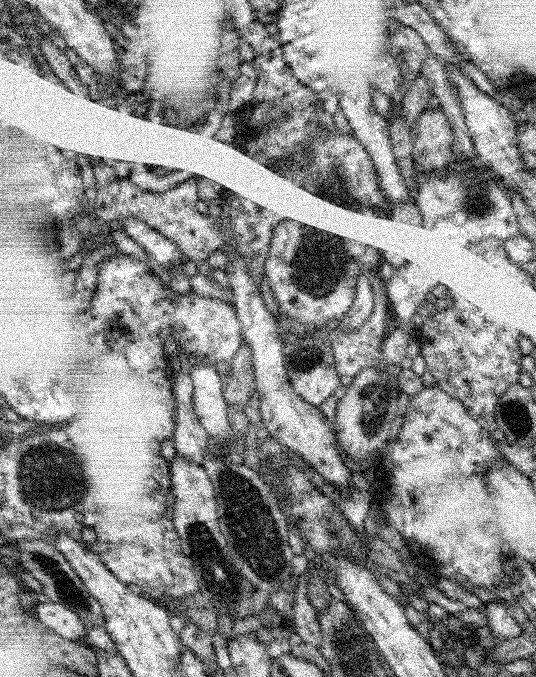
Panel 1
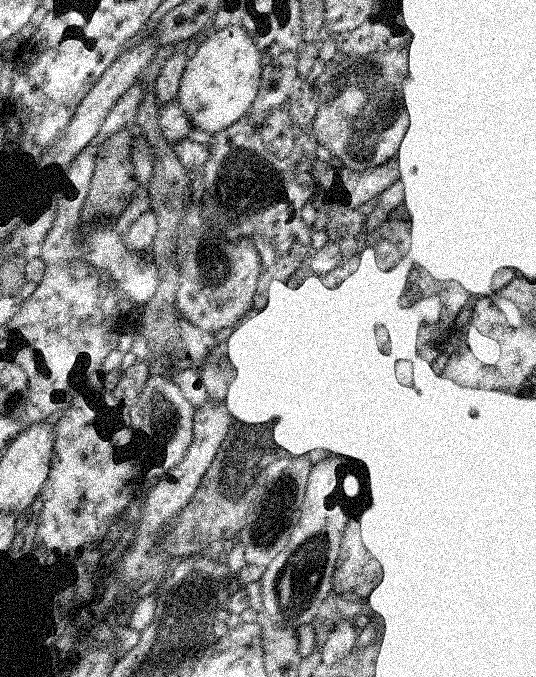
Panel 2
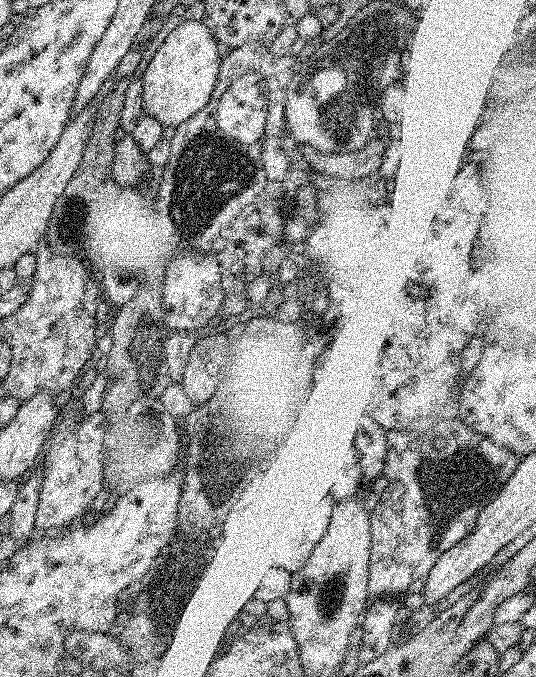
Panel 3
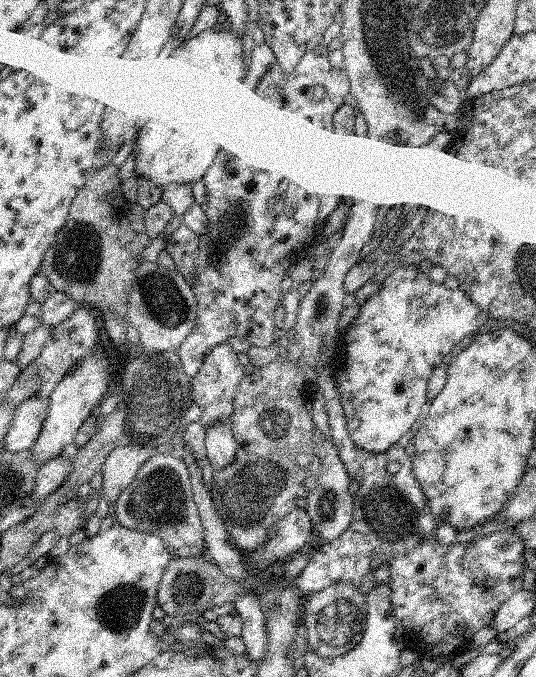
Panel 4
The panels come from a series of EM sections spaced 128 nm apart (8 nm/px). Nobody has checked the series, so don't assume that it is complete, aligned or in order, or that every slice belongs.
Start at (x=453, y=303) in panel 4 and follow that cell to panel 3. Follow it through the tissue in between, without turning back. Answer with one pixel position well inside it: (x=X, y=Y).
(x=413, y=346)

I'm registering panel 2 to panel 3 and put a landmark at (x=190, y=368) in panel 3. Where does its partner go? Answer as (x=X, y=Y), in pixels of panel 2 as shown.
(x=214, y=379)

